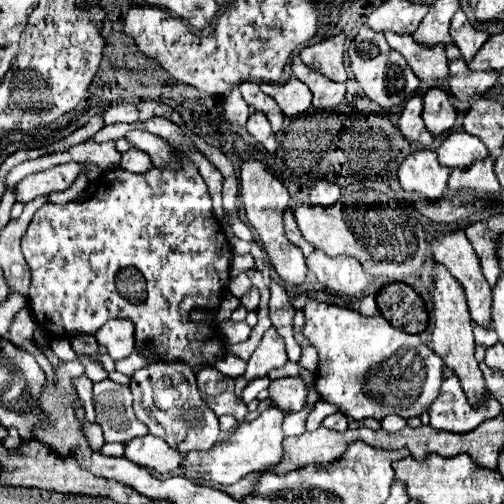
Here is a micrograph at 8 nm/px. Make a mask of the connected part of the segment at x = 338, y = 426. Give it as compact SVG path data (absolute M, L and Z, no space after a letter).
M336 412L332 416L328 416L324 422L322 422L324 428L330 428L330 430L338 430L338 432L344 432L348 430L348 418L342 414L342 412Z

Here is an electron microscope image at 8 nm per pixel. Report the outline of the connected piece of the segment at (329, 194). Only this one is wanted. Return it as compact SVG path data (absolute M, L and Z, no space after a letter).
M316 180L312 192L310 192L310 204L314 206L330 206L338 202L340 188L328 180Z

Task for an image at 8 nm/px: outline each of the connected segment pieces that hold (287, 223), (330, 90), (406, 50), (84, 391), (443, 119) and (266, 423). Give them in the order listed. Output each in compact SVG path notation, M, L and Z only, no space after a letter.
M286 210L286 212L284 212L284 232L286 232L286 238L288 238L292 244L296 244L296 246L300 246L300 248L302 248L304 256L308 256L308 254L312 254L312 252L314 252L314 246L312 246L312 244L308 244L308 242L300 236L298 226L296 226L296 220L294 220L294 214L292 214L290 210Z
M294 56L294 60L292 60L292 74L310 88L310 92L314 96L312 104L316 110L334 110L334 106L338 106L344 100L346 86L322 76L320 72L310 70L300 60L300 56Z
M384 32L384 36L390 48L400 52L406 58L408 66L420 80L436 82L438 78L444 78L448 74L448 62L442 44L424 46L418 44L410 34L398 36L394 32Z
M80 376L80 380L74 382L76 390L78 390L78 396L80 400L84 402L84 410L86 410L86 420L88 422L96 422L96 412L94 412L94 400L92 400L92 380L86 378L86 376Z
M430 88L424 94L424 114L422 114L422 118L424 118L426 128L434 136L440 136L454 126L456 108L454 108L446 90Z
M268 408L256 420L244 422L242 428L238 428L234 440L230 440L230 444L216 444L214 448L210 448L210 452L190 452L190 456L186 456L182 462L186 476L192 482L212 482L218 486L230 486L252 472L262 472L278 464L284 458L282 420L282 410Z

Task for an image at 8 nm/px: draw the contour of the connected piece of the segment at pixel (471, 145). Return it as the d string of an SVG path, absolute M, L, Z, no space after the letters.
M452 130L442 140L436 152L438 152L438 162L446 164L448 168L456 168L456 166L466 168L472 162L482 160L490 154L476 136L470 136L468 132L462 130Z

